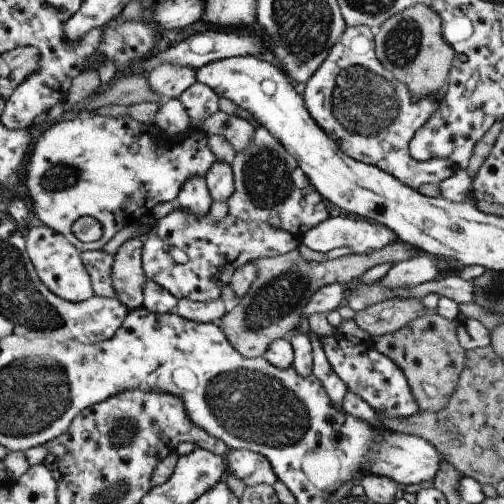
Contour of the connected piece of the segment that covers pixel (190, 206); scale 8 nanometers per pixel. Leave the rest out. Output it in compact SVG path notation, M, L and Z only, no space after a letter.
M194 176L188 178L177 197L178 206L194 216L204 216L211 210L213 204L205 178Z

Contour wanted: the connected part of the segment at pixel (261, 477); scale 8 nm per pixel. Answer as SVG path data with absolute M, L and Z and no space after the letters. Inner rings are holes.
M230 449L225 457L225 463L226 473L234 474L246 486L273 486L278 481L270 462L262 454L246 449Z

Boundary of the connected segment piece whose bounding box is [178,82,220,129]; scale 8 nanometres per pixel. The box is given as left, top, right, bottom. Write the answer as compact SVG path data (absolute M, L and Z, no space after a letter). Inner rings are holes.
M196 82L179 98L190 116L190 127L199 129L200 124L219 111L220 96L210 86Z

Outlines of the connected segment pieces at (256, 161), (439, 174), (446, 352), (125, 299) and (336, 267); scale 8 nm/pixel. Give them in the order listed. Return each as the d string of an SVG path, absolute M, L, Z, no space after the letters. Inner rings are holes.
M256 126L250 146L237 152L231 168L235 190L228 198L228 215L244 222L262 222L286 230L299 243L308 230L329 220L324 198L308 181L296 160L264 126Z
M347 26L340 40L332 46L328 57L316 70L316 73L306 82L306 88L302 89L301 96L304 98L306 110L316 123L338 145L340 150L356 161L376 166L400 182L418 191L424 184L438 185L442 180L450 178L459 166L456 166L450 158L434 158L428 162L416 162L409 154L409 145L416 130L428 122L432 114L440 108L436 95L426 96L420 100L410 98L410 90L402 82L398 82L391 72L386 70L375 56L374 40L375 30L368 26Z
M430 312L408 322L397 332L372 337L370 344L404 372L420 411L438 412L446 407L456 391L466 359L466 351L458 342L456 321L445 320L436 312ZM424 386L435 386L436 396L424 395Z
M146 235L126 240L114 254L112 286L115 298L127 307L127 311L143 307L143 289L147 277L142 268L141 255Z
M397 240L376 252L353 253L320 263L305 260L298 247L279 256L252 260L257 270L256 280L252 282L248 293L217 324L226 334L228 342L234 346L234 351L238 350L244 358L263 357L274 340L286 339L297 330L304 315L304 306L316 290L335 283L353 286L370 268L384 263L400 263L414 258L416 254L423 253L418 248Z

